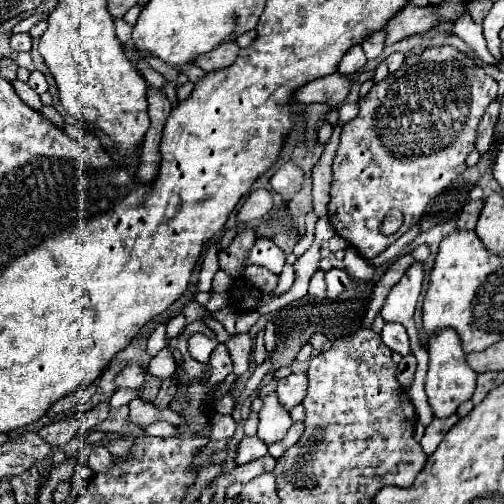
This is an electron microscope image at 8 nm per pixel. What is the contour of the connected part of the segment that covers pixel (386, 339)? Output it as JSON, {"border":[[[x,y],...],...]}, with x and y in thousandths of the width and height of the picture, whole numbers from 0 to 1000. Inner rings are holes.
{"border":[[[766,639],[758,651],[758,679],[774,690],[786,694],[794,702],[810,702],[813,698],[813,679],[810,679],[810,663],[806,651],[790,639]]]}

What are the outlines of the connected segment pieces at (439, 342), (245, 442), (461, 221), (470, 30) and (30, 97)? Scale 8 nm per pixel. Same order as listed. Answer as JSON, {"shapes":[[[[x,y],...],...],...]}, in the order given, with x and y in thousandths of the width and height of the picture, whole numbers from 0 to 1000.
{"shapes":[[[[897,655],[869,659],[849,679],[849,702],[853,702],[853,722],[849,722],[849,742],[845,742],[849,798],[853,798],[865,829],[889,829],[905,817],[905,810],[917,798],[937,790],[940,770],[944,770],[944,738],[929,726],[925,706],[913,687],[913,671]]],[[[484,865],[468,889],[468,921],[488,921],[496,913],[508,913],[508,909],[520,909],[528,905],[528,885],[516,869],[508,865]]],[[[944,397],[944,401],[929,401],[913,429],[909,429],[909,456],[940,456],[944,440],[948,440],[948,429],[956,421],[956,409],[960,409],[960,397]]],[[[921,28],[921,32],[913,32],[913,36],[901,44],[901,67],[913,71],[913,75],[944,103],[944,111],[948,111],[956,123],[964,123],[964,127],[984,127],[984,115],[980,115],[980,111],[968,103],[968,95],[964,95],[964,79],[960,79],[960,71],[956,71],[956,52],[944,48],[944,44],[933,36],[933,28]]],[[[28,159],[24,171],[28,171],[32,187],[44,194],[44,202],[52,202],[60,214],[67,214],[67,218],[79,218],[79,214],[83,214],[83,206],[79,206],[79,190],[75,190],[52,163]]]]}

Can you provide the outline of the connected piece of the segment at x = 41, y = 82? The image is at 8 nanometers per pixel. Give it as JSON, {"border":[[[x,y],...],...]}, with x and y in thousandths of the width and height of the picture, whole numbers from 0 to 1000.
{"border":[[[67,139],[63,147],[60,147],[60,159],[56,159],[56,167],[75,183],[75,187],[87,187],[87,183],[95,183],[95,167],[91,167],[91,155],[87,155],[87,147],[83,143],[75,143],[75,139]]]}

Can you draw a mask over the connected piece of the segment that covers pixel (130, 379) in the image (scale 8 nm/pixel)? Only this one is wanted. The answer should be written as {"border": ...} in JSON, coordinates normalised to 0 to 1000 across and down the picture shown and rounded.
{"border":[[[274,722],[250,726],[246,738],[230,746],[230,762],[238,770],[274,770],[282,758],[286,758],[286,742],[282,742],[282,730]]]}

